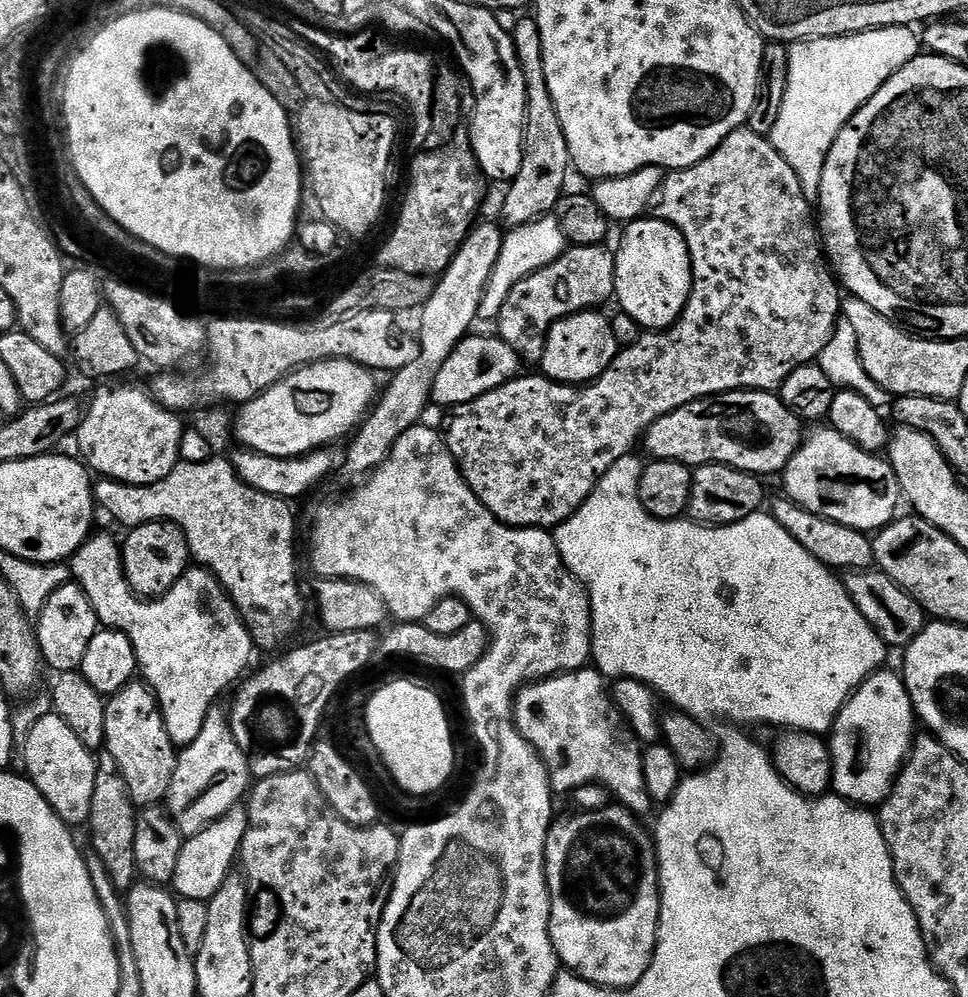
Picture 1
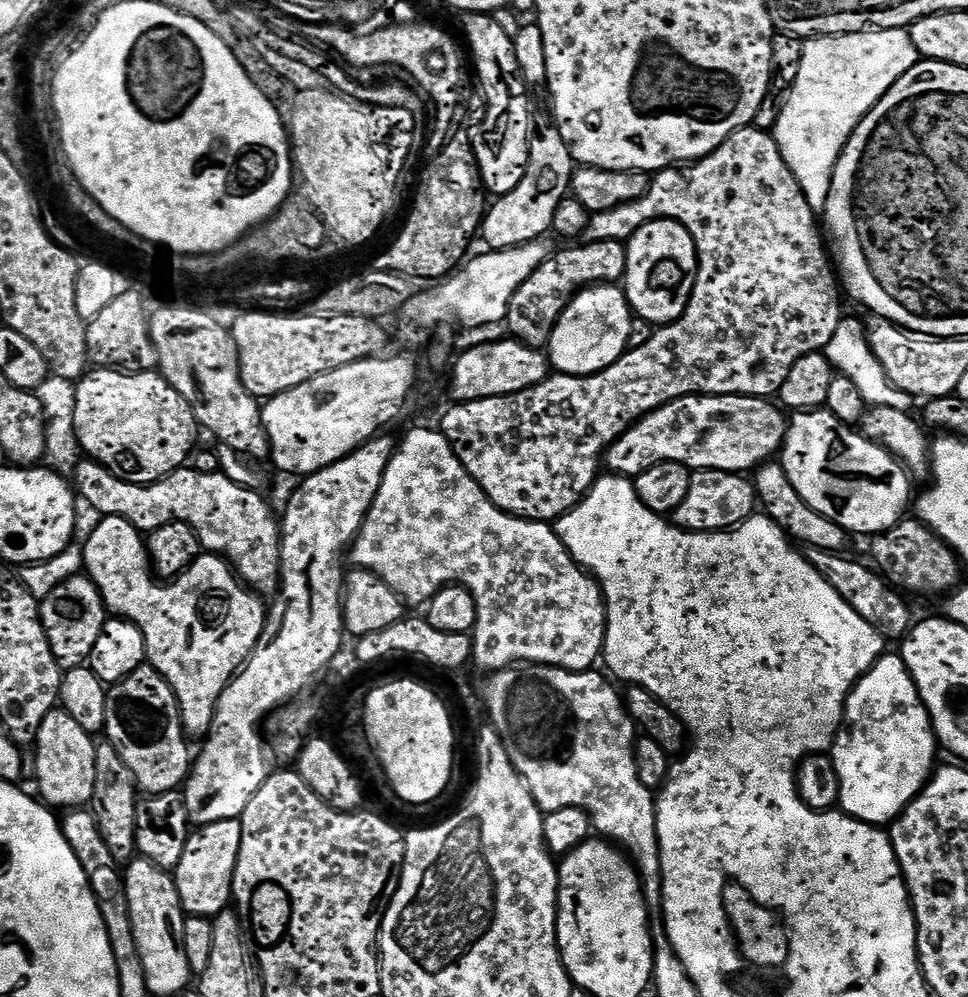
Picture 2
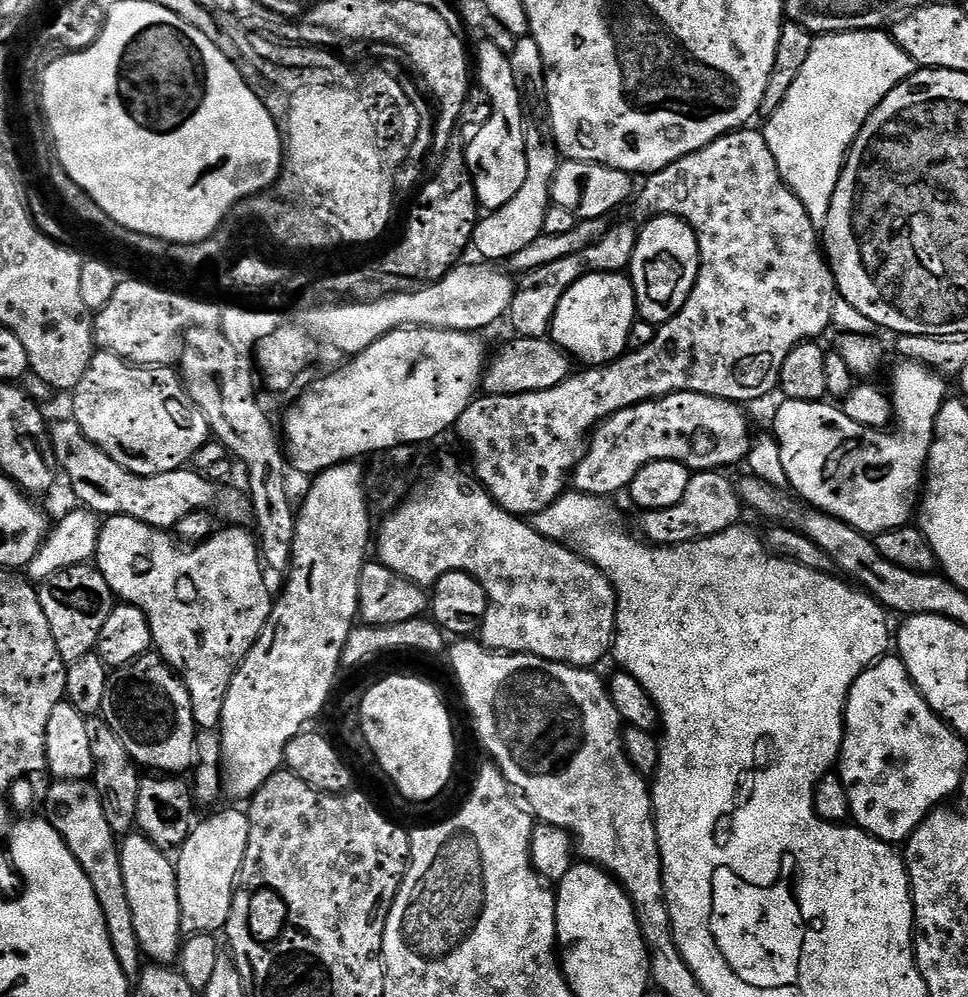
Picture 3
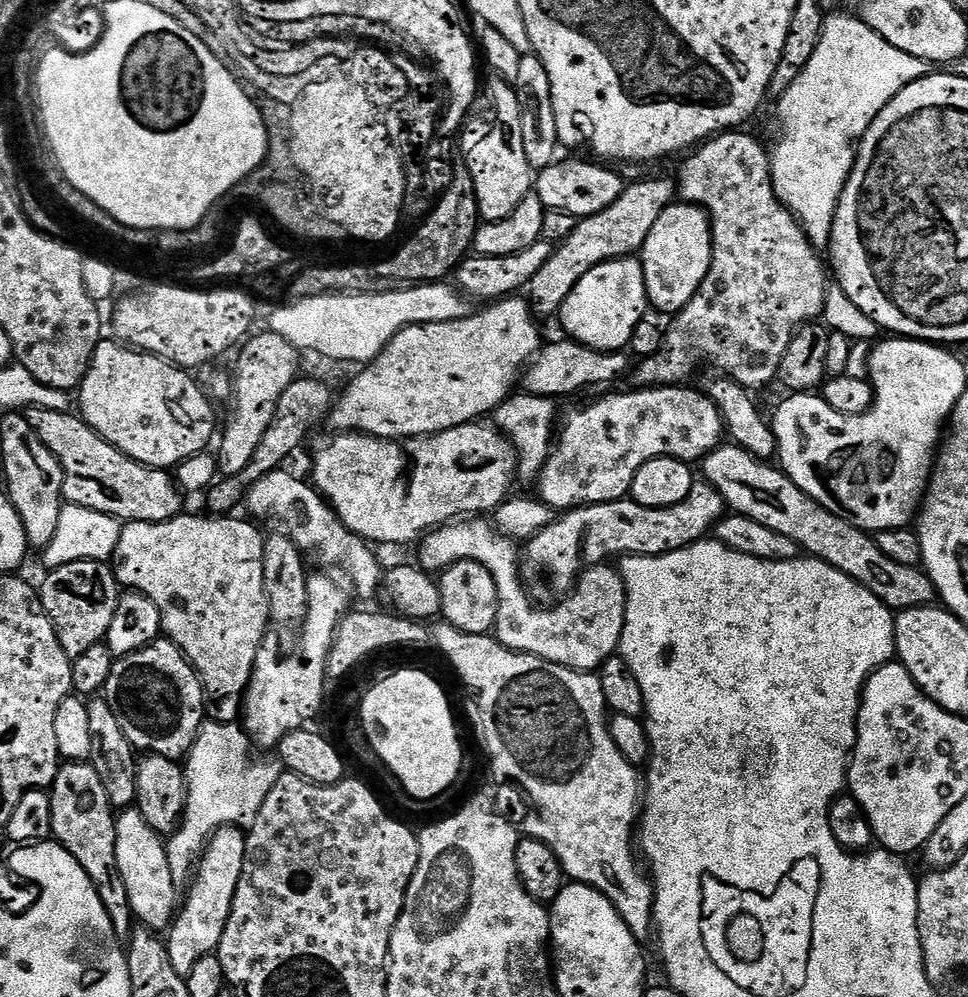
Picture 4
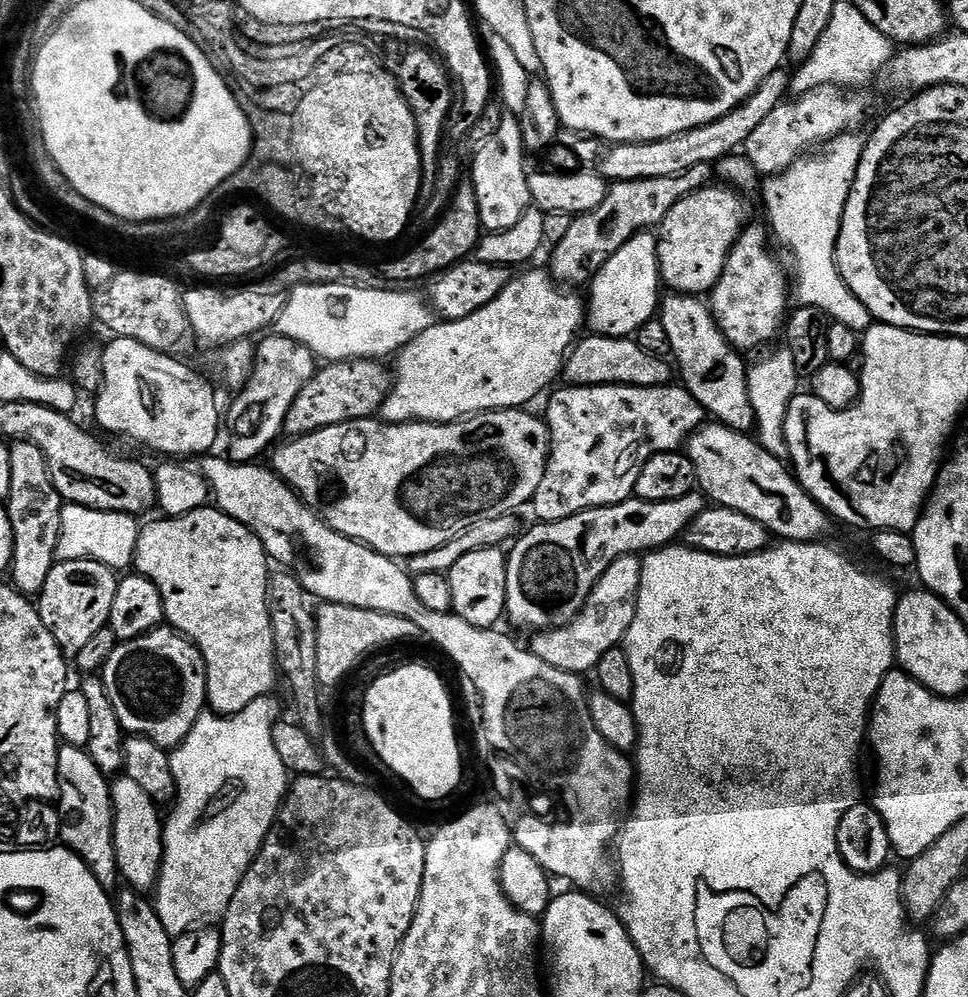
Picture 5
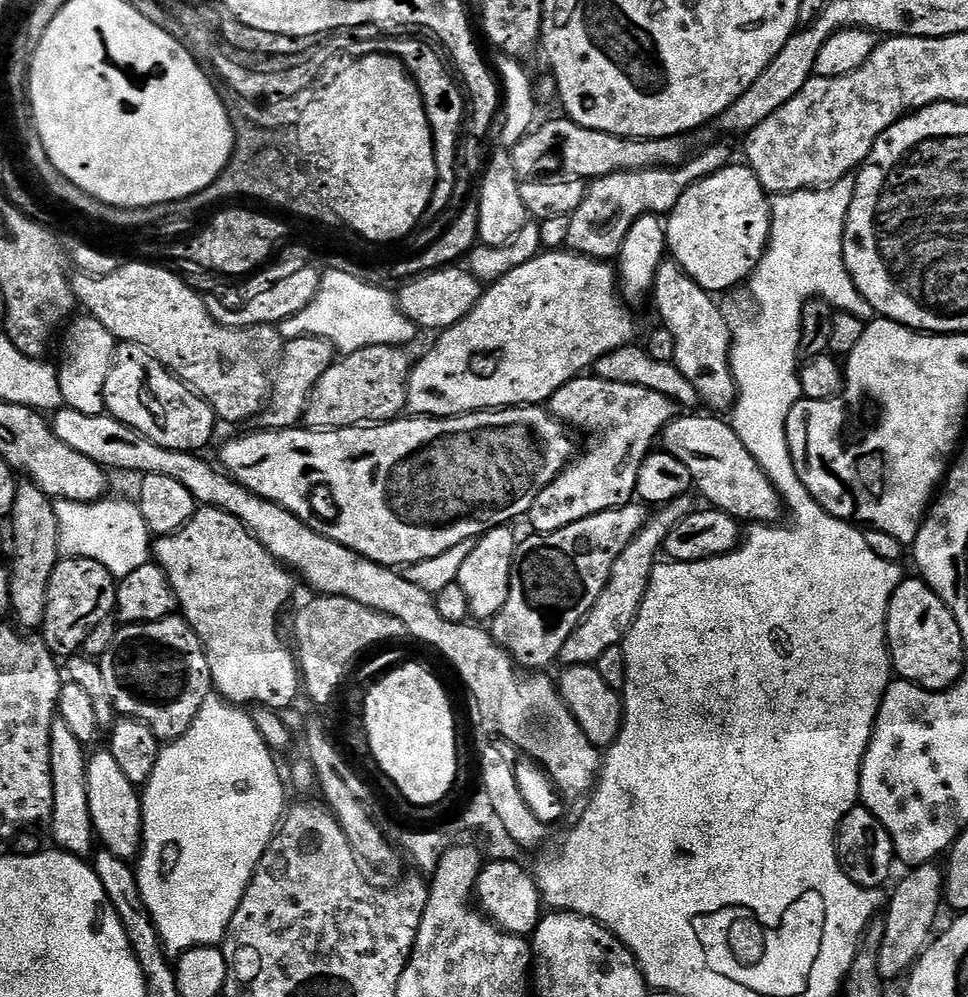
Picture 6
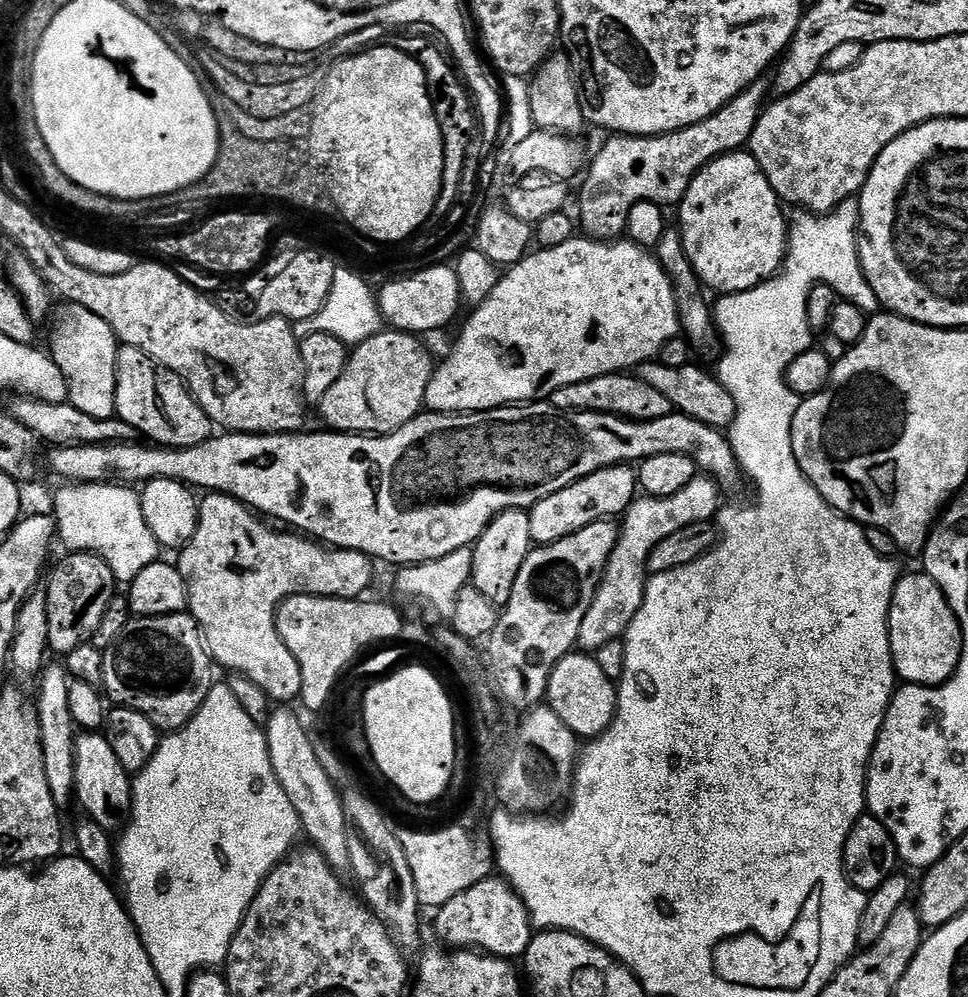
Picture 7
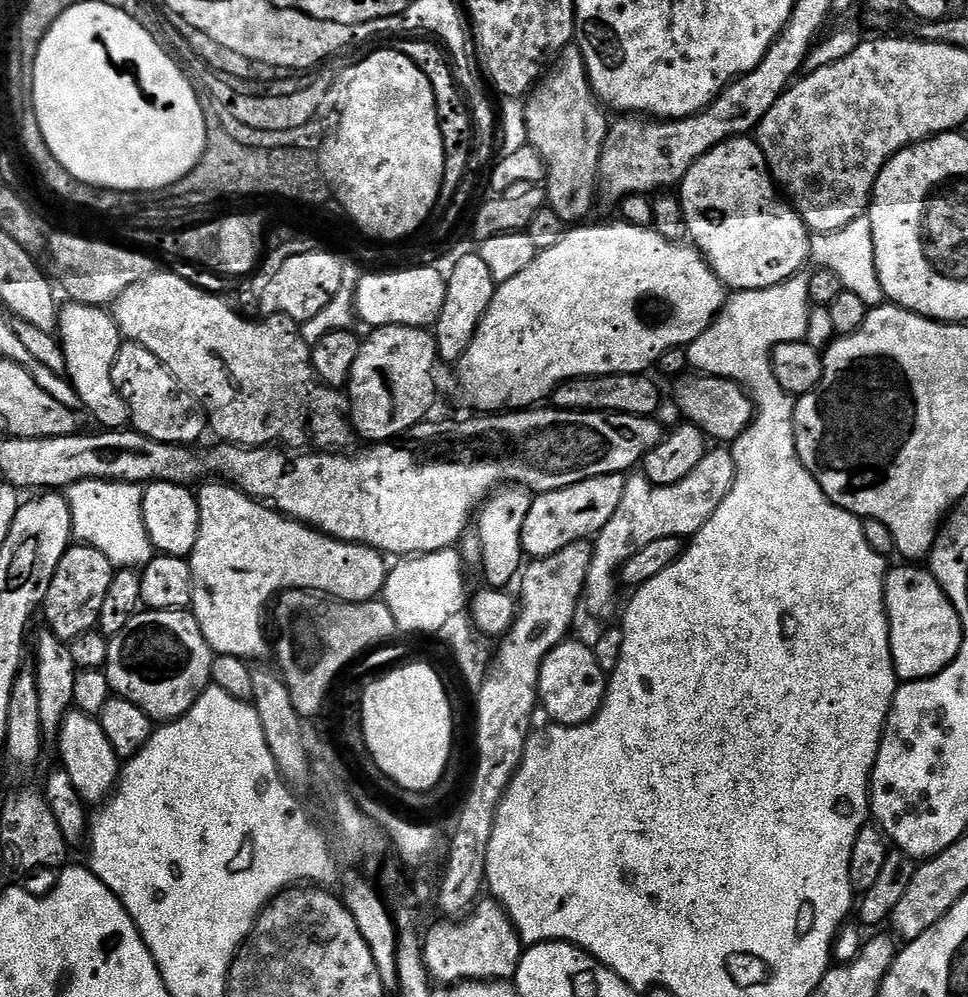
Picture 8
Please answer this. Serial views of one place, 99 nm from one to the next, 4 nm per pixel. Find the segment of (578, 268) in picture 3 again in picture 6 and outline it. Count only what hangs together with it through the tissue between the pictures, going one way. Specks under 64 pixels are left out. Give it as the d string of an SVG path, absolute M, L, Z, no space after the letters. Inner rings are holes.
M712 144L709 148L701 147L695 154L689 156L685 164L679 164L676 168L647 168L637 172L615 172L609 176L603 176L591 181L587 185L584 201L578 210L574 210L570 216L570 238L567 247L579 256L591 256L597 260L612 262L617 259L638 218L643 216L663 217L672 212L674 206L678 206L678 198L690 190L699 180L705 180L707 176L713 176L718 170L728 167L733 163L732 148L728 144Z

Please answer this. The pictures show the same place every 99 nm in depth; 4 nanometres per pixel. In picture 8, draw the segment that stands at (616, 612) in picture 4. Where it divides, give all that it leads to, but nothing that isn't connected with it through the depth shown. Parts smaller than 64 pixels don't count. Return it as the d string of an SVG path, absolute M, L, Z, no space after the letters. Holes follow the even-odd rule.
M716 446L705 451L702 462L674 486L651 484L643 474L632 474L623 481L622 502L614 510L610 522L594 538L592 544L592 561L586 574L586 586L583 599L600 620L608 620L616 612L616 588L618 573L623 564L638 550L658 542L658 538L691 538L718 510L722 498L730 494L736 477L736 467L731 451L724 446Z

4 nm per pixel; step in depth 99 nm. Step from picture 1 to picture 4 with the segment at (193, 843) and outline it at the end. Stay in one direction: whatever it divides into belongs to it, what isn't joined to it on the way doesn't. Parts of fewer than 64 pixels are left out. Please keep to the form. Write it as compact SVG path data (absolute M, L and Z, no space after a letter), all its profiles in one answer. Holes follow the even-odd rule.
M231 824L220 828L212 835L207 848L204 849L204 855L198 861L194 879L187 889L188 898L185 902L183 899L178 915L166 932L170 962L182 977L186 978L190 970L194 970L198 958L213 955L220 947L222 930L226 930L234 894L238 890L238 878L242 878L247 841L243 827Z

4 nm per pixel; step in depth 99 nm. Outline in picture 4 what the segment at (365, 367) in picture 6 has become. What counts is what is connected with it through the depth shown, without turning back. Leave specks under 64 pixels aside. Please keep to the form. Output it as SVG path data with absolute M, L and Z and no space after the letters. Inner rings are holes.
M297 378L286 386L282 398L278 398L278 410L270 413L267 421L262 442L258 442L258 450L254 450L254 458L250 458L250 463L242 469L242 474L237 476L225 476L217 479L215 483L207 489L208 496L207 511L212 514L232 514L235 508L245 503L248 492L266 474L277 471L300 447L304 444L304 439L315 430L321 423L328 419L328 413L332 411L334 403L334 392L331 392L320 380L304 380Z

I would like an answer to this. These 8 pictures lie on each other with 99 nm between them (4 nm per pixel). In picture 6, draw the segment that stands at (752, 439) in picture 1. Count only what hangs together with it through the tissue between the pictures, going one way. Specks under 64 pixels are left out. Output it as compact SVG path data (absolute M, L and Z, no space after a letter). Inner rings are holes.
M581 374L552 395L550 411L565 425L600 437L585 456L577 455L562 475L554 478L554 482L534 498L534 506L526 520L532 523L531 531L536 534L562 530L574 522L582 522L582 518L633 503L638 470L653 451L664 427L676 419L678 405L666 398L666 394L658 394L658 390L606 382L594 374Z

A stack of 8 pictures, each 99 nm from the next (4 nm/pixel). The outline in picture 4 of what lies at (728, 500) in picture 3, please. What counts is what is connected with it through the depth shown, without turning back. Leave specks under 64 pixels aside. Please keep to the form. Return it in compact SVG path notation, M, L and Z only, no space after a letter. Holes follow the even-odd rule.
M707 482L693 483L690 494L682 498L674 506L651 508L634 502L631 498L606 502L605 504L586 504L563 513L561 518L553 519L551 524L540 529L538 535L523 545L520 557L520 580L528 592L528 597L540 606L551 606L572 595L576 581L582 573L593 564L602 564L615 558L629 556L661 556L674 550L682 550L686 546L696 544L705 539L715 529L718 521L726 515L726 505L722 494L713 484Z

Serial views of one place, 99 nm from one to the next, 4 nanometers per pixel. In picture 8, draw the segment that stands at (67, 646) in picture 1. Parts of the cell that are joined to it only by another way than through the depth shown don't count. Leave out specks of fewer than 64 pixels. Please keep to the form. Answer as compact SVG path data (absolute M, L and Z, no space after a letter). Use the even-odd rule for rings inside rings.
M82 543L68 547L62 562L58 562L58 570L54 570L50 590L46 590L42 605L42 616L44 612L48 619L47 627L55 636L67 642L99 625L102 602L106 598L106 590L110 590L113 571L110 558L106 558L102 550L94 550L89 544Z

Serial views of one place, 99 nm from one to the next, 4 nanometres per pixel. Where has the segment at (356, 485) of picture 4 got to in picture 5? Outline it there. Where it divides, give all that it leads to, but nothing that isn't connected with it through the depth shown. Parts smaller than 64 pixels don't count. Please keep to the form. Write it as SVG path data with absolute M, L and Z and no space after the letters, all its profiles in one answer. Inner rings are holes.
M519 408L481 412L455 424L389 424L380 418L348 420L287 442L271 453L272 471L338 534L393 558L438 550L438 546L446 546L446 542L478 522L511 516L519 513L523 504L531 505L538 482L546 474L548 449L552 447L547 423Z

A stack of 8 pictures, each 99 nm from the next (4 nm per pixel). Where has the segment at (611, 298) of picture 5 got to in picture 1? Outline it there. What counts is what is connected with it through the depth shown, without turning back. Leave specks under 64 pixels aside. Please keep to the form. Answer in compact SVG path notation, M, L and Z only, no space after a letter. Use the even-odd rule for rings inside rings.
M600 310L579 312L559 320L548 331L542 361L543 375L560 384L583 386L597 380L608 369L616 357L618 343L616 344L616 332L612 329L611 322L602 313Z

